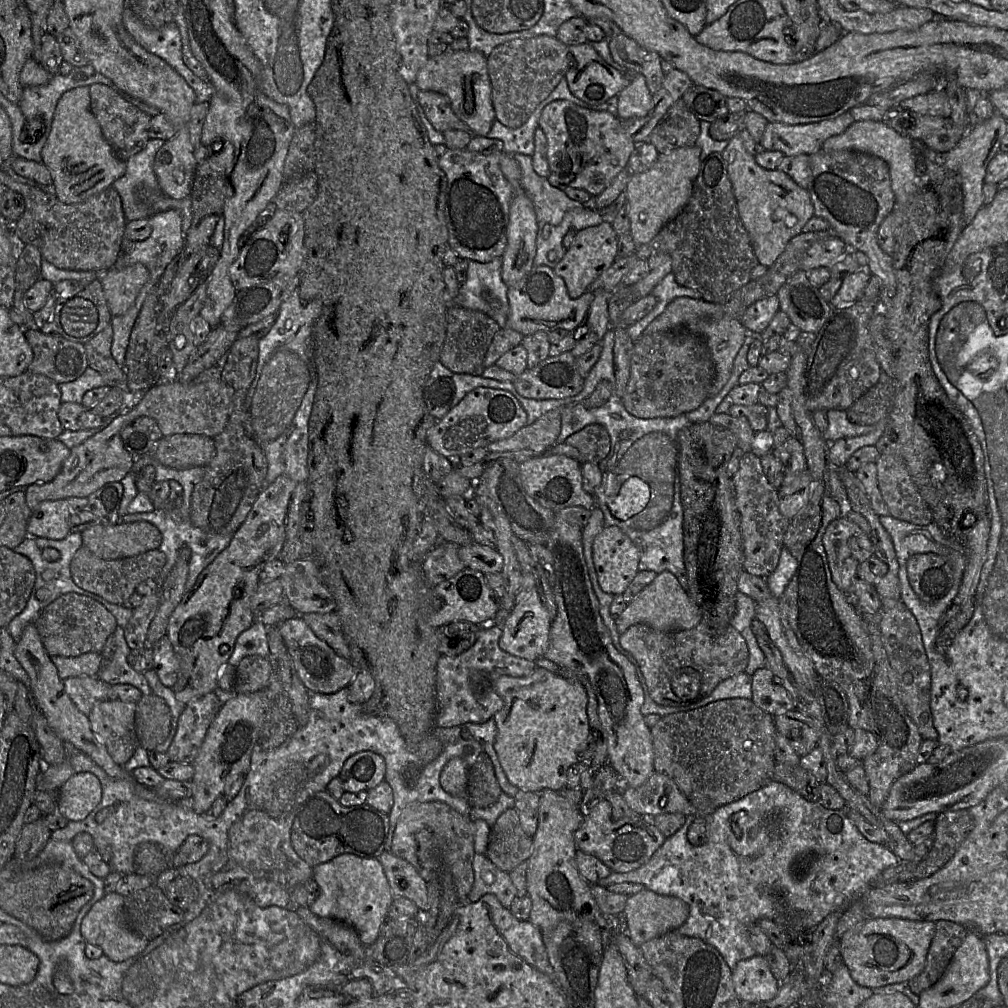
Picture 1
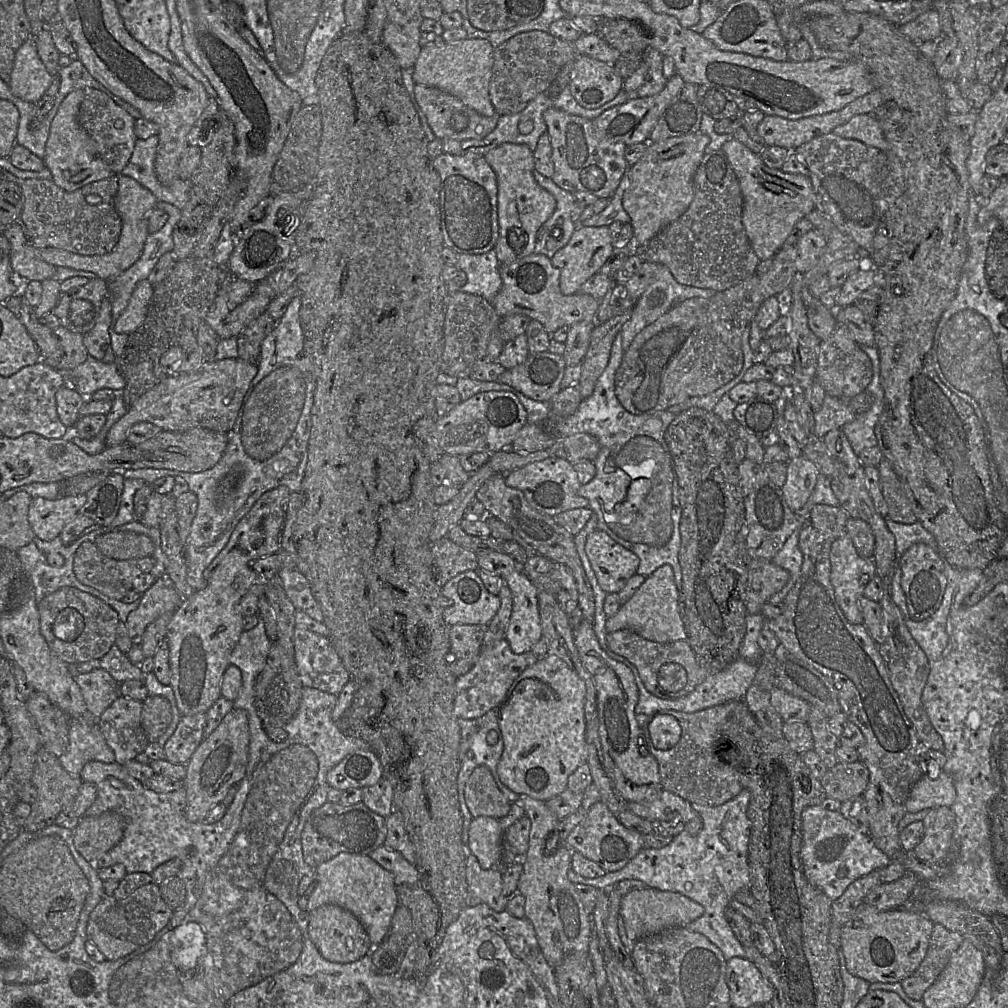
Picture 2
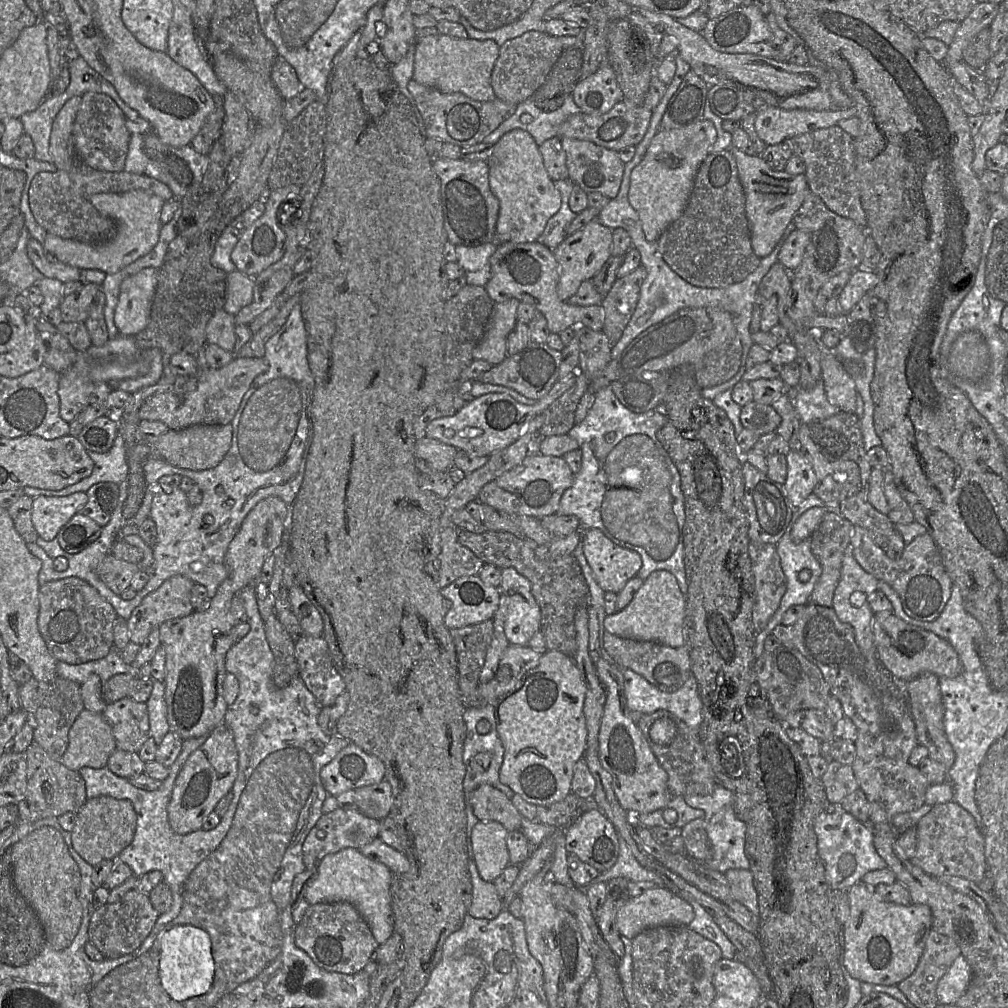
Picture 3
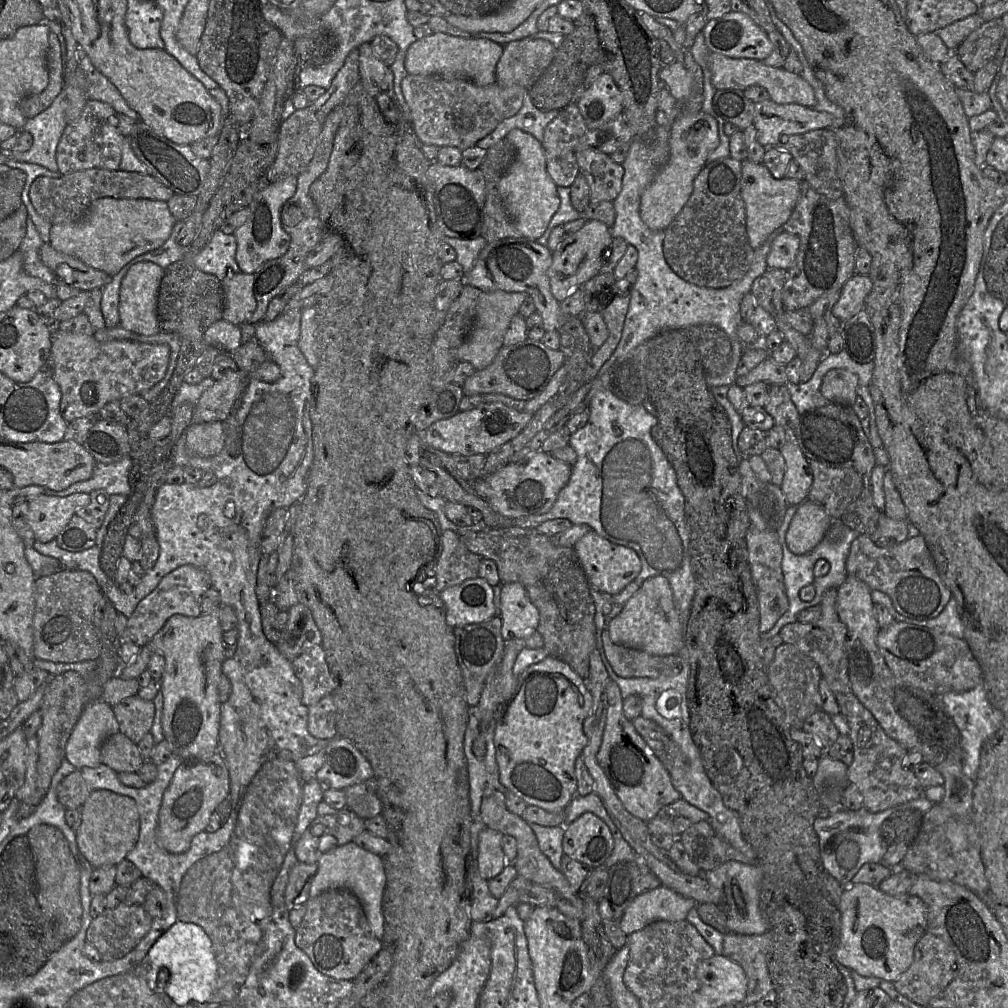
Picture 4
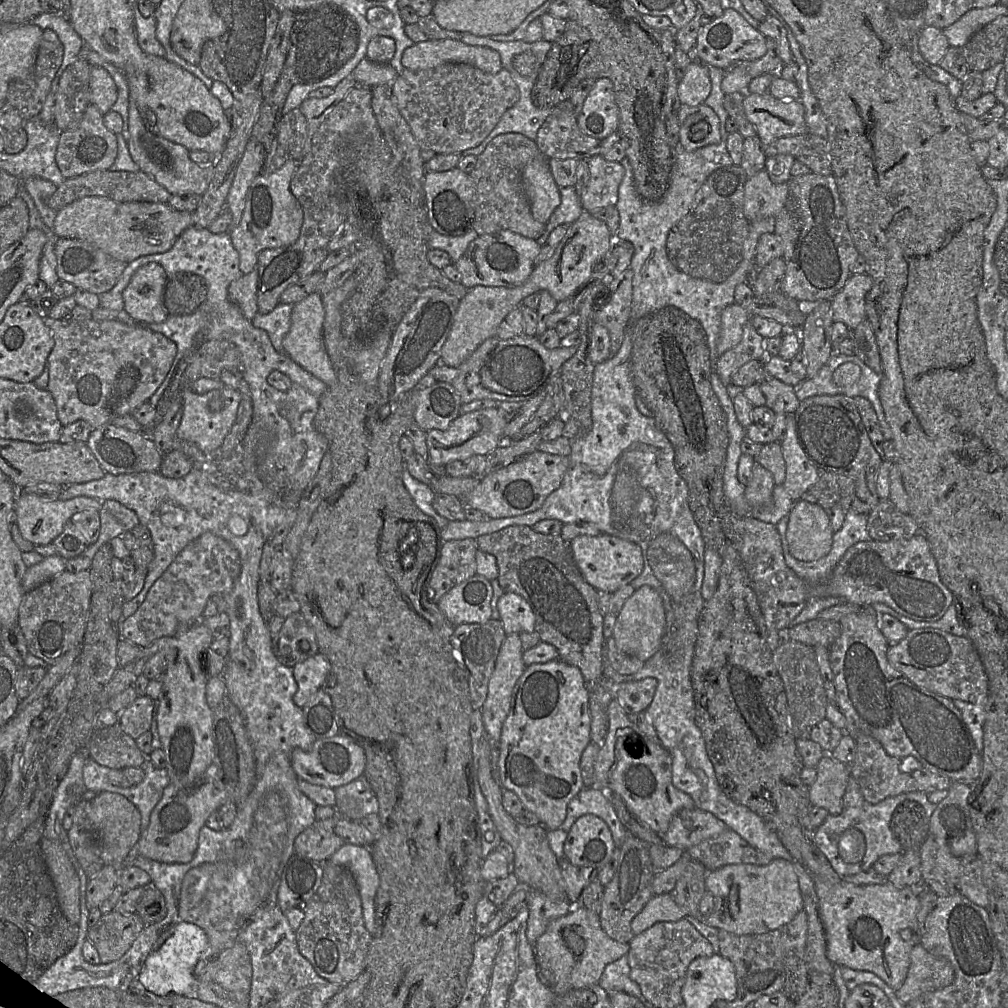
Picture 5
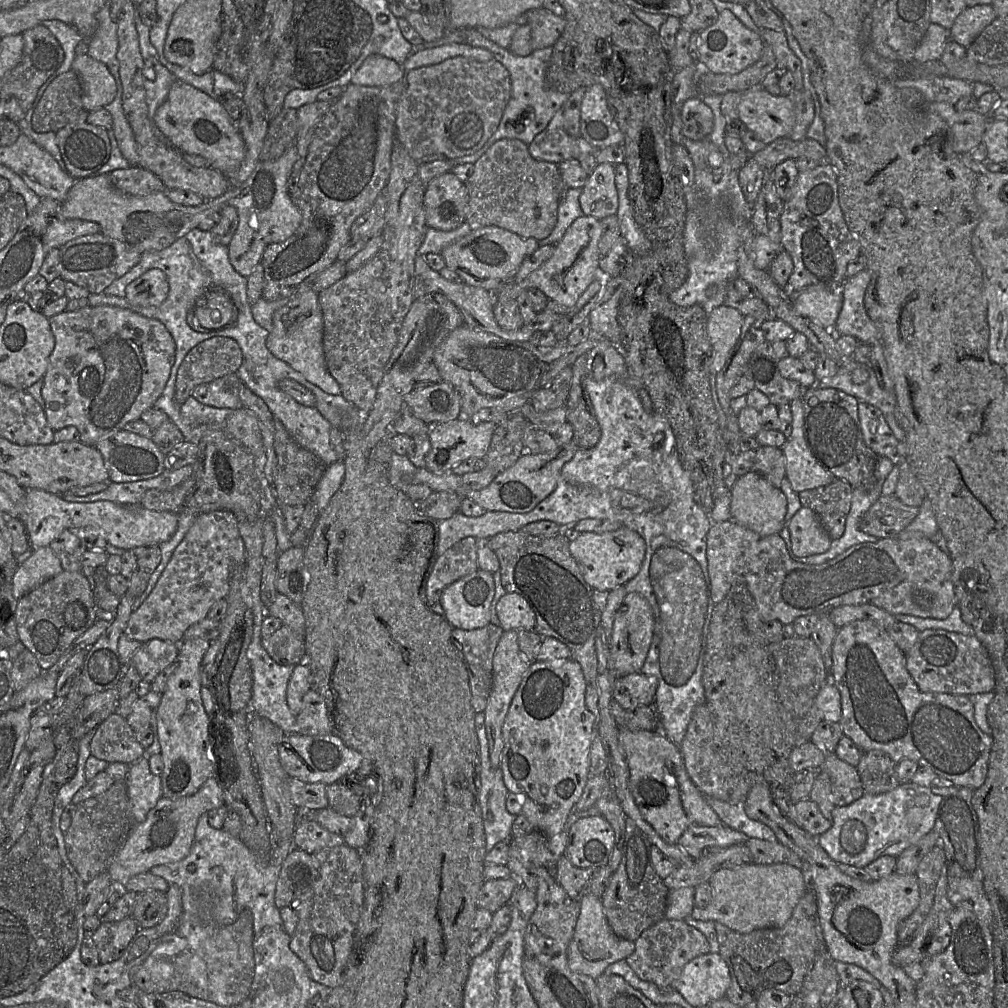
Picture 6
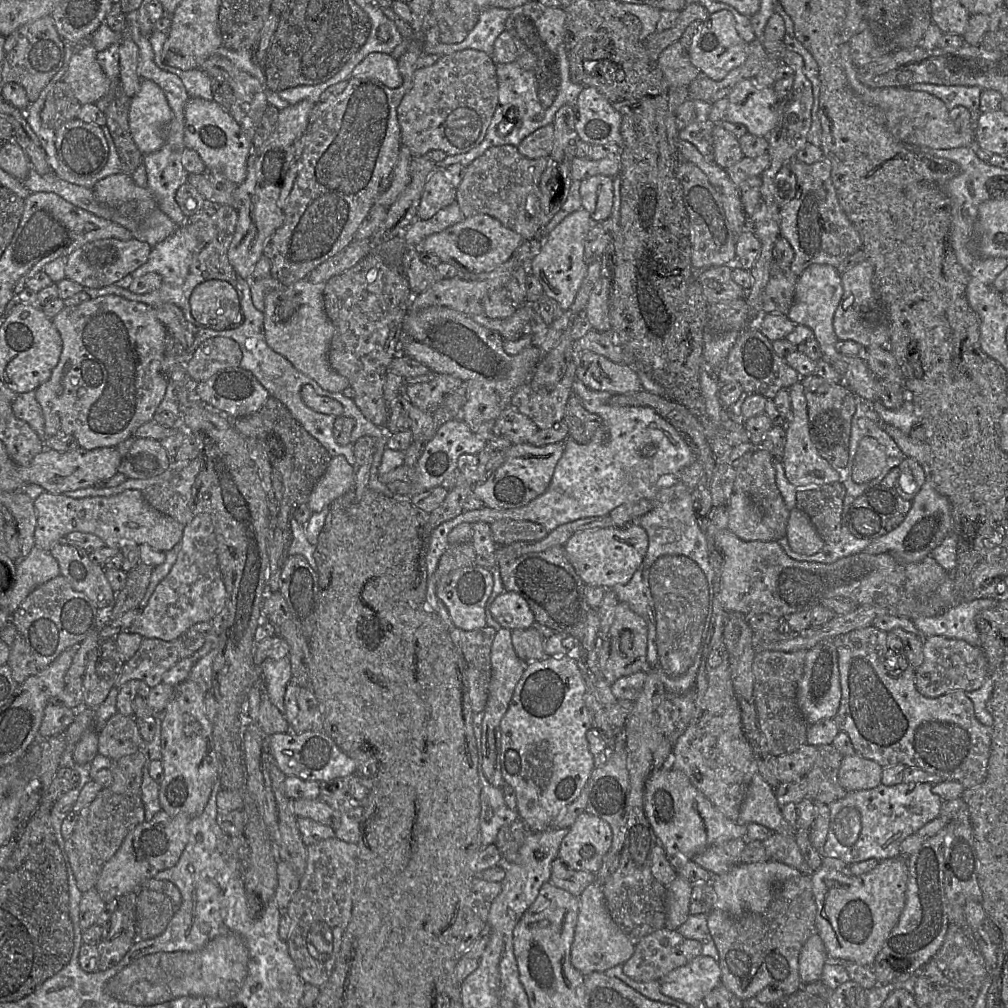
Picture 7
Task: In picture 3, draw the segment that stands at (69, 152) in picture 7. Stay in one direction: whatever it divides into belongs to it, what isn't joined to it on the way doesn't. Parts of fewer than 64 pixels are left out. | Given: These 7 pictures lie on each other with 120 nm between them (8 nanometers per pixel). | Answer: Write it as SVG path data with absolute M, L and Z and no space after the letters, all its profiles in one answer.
M87 92L82 96L80 109L72 129L74 148L83 165L107 172L124 170L131 133L126 127L126 116L108 95Z

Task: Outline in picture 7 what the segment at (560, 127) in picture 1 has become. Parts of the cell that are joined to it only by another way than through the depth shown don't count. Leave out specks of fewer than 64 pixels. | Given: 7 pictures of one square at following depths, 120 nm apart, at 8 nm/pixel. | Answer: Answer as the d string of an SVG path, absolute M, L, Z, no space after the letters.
M595 175L581 181L580 197L584 208L595 221L611 216L613 207L613 178Z

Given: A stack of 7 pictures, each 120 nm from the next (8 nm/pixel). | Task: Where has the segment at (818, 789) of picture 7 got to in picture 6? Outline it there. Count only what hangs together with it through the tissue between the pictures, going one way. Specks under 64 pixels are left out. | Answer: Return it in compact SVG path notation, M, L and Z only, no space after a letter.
M835 753L826 754L818 771L826 773L830 778L835 806L850 805L865 794L857 768L839 759Z

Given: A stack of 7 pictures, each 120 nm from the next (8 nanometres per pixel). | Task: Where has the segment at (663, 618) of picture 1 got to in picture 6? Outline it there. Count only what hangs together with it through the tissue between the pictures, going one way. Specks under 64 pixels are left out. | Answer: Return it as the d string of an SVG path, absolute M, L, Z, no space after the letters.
M628 593L617 612L610 636L610 671L617 676L640 673L652 642L654 626L655 617L649 602L638 593Z

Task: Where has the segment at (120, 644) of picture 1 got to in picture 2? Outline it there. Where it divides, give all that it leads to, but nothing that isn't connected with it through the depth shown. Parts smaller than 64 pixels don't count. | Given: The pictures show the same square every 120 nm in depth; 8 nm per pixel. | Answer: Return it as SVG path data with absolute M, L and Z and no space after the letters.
M116 644L110 648L107 654L99 659L76 663L76 673L83 674L93 669L104 669L117 682L128 680L144 680L145 674L138 665L132 664L127 656L121 652Z

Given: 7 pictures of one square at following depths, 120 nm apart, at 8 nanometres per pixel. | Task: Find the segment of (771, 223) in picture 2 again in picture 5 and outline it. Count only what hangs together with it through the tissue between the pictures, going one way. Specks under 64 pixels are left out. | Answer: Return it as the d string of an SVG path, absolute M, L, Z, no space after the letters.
M766 169L749 177L745 184L744 215L748 222L776 218L788 197L788 183L773 183Z

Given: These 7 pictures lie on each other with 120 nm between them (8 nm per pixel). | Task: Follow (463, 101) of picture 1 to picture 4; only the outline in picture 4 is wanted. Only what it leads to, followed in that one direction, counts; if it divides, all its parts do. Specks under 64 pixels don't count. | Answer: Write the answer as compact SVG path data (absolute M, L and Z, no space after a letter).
M433 33L417 39L409 46L405 68L411 75L439 75L445 78L466 79L478 86L496 82L496 67L503 53L503 46L488 39L464 39L444 33Z

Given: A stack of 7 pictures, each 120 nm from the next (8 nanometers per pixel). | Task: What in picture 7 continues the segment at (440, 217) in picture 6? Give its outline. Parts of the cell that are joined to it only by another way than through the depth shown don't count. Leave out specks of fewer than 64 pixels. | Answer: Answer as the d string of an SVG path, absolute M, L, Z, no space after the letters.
M436 170L425 184L416 218L428 220L455 201L456 187L452 185L444 170Z

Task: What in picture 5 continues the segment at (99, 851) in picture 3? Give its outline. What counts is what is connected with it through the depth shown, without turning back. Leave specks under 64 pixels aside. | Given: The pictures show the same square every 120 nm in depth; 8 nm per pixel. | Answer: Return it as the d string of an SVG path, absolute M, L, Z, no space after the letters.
M103 791L89 801L88 819L105 865L124 865L127 855L141 837L141 814L138 808L121 794Z

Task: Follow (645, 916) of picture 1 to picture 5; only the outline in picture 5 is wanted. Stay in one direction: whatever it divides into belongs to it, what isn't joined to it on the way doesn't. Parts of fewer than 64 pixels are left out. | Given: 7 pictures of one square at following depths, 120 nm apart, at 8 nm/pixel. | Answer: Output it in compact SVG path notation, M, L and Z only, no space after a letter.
M671 893L654 895L633 918L631 929L639 935L658 922L675 922L686 917Z

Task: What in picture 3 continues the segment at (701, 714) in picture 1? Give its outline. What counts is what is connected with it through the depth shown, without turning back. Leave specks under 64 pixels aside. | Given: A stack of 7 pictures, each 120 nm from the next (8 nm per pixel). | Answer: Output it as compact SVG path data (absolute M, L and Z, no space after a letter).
M665 711L646 714L639 720L637 726L647 740L652 753L668 775L667 786L670 793L674 796L710 795L717 786L717 782L705 756L704 747L699 737L699 729L692 729L683 721L674 719L676 725L674 739L666 745L657 744L650 737L650 728L655 721L665 717L670 717Z

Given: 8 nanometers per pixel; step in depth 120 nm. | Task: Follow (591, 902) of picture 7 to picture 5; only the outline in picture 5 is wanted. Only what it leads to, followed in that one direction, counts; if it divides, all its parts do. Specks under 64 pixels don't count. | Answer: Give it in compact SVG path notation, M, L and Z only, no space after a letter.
M580 904L554 921L533 945L540 980L556 994L573 989L584 989L598 984L605 967L628 955L630 945L610 938L601 927L600 915Z

